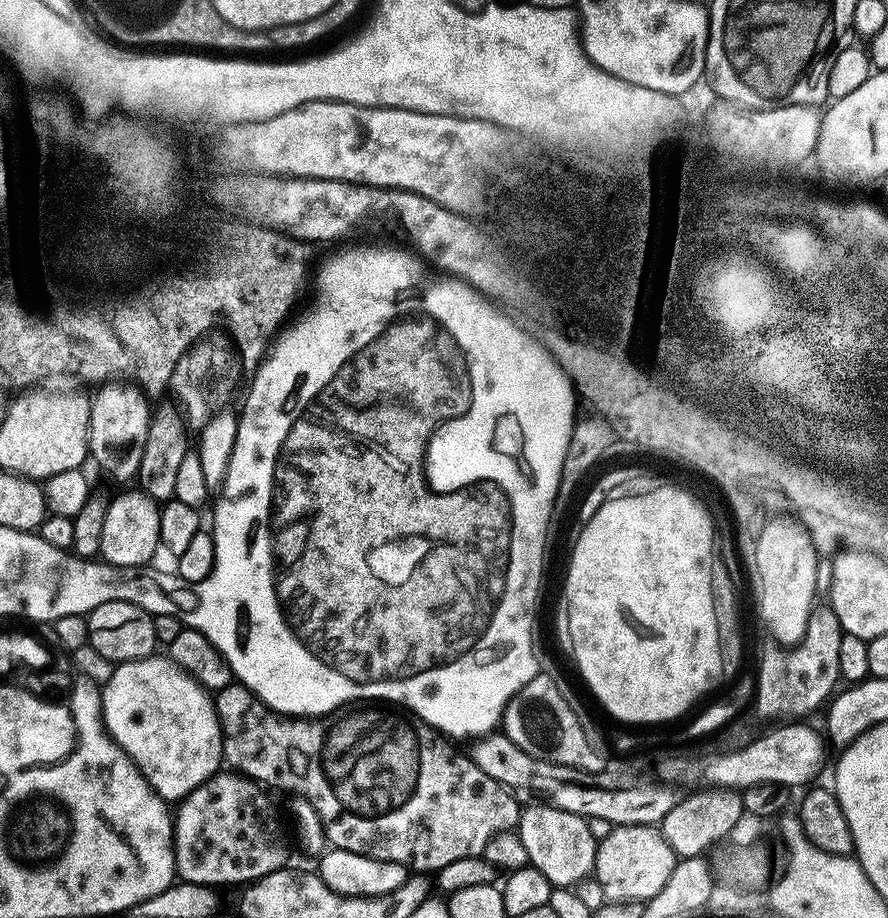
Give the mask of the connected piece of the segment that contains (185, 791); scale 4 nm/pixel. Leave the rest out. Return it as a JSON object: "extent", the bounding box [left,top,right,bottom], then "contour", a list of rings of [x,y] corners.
{"extent":[102,654,224,802],"contour":[[[153,654],[141,660],[115,665],[110,682],[102,688],[102,715],[108,735],[140,767],[140,773],[165,802],[183,800],[199,784],[205,784],[221,771],[224,739],[213,697],[167,655]]]}

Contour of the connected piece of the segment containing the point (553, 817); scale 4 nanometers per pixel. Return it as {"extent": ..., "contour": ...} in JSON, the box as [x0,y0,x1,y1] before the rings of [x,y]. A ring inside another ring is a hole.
{"extent":[518,802,598,888],"contour":[[[536,802],[533,808],[521,811],[518,835],[526,848],[529,865],[542,870],[555,887],[570,888],[593,875],[598,842],[590,834],[585,817],[558,810],[547,802]]]}

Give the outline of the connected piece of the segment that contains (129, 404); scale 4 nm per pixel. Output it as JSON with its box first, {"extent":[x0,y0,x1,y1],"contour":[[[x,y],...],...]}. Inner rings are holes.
{"extent":[88,382,150,483],"contour":[[[108,382],[90,400],[88,409],[88,451],[91,463],[96,463],[106,475],[118,483],[135,481],[140,474],[144,444],[148,440],[150,400],[139,387],[128,382]]]}

